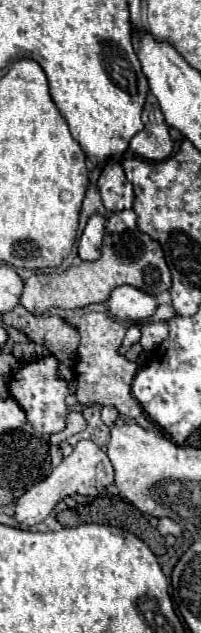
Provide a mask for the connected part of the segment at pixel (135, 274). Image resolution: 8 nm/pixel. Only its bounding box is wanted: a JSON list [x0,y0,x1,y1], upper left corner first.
[21,229,171,315]

